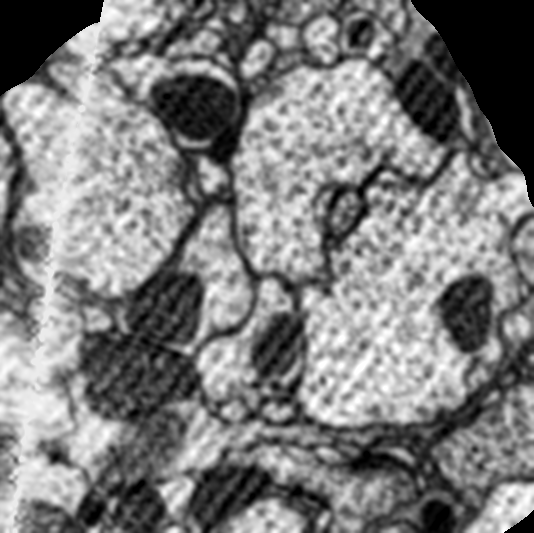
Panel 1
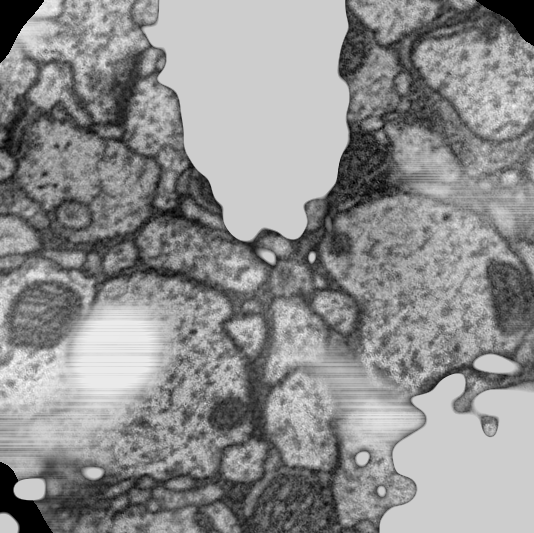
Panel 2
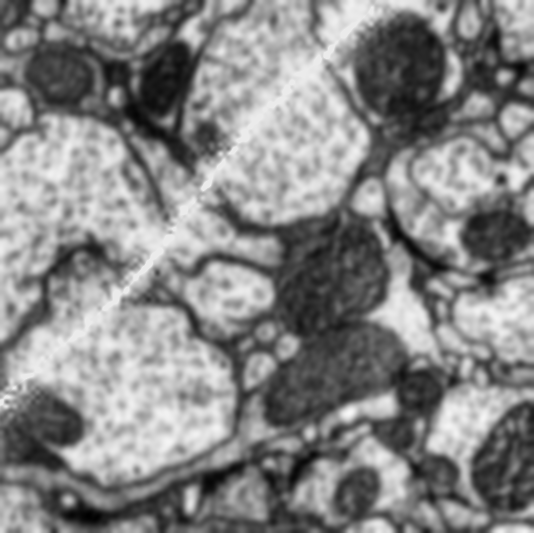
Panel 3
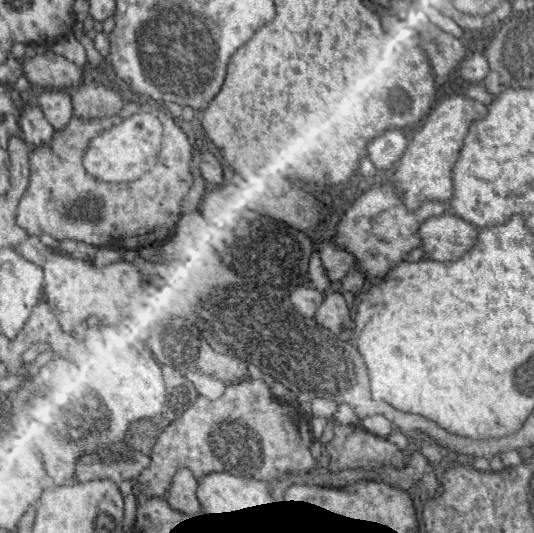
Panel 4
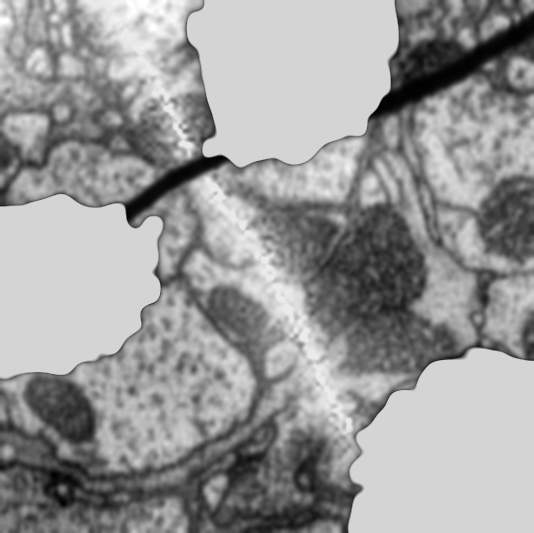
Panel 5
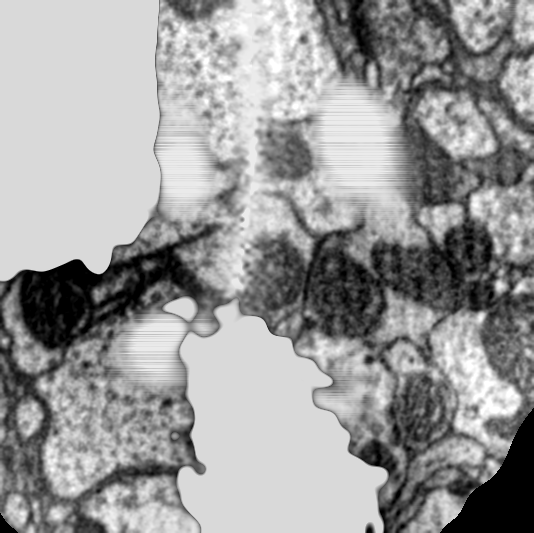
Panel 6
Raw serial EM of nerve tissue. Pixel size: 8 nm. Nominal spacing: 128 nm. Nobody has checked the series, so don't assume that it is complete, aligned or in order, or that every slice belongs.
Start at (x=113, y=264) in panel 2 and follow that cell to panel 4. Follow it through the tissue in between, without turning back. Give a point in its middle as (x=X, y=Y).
(x=212, y=173)

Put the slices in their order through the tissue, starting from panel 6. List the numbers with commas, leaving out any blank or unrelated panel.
6, 1, 5, 3, 4, 2

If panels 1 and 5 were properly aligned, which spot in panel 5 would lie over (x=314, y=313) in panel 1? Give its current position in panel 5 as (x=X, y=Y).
(x=186, y=314)

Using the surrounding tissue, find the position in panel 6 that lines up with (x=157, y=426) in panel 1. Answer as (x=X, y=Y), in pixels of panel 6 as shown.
(x=377, y=252)

